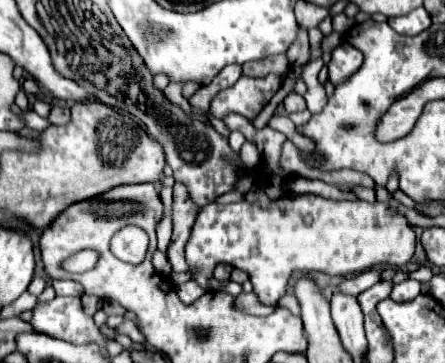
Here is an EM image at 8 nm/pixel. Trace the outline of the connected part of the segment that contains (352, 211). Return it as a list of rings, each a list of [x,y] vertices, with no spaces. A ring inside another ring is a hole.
[[[294,195],[292,199],[278,199],[274,201],[272,209],[264,211],[256,205],[250,205],[246,201],[242,203],[230,203],[230,205],[216,205],[216,203],[210,203],[210,205],[204,205],[204,217],[200,215],[196,219],[196,227],[192,229],[192,239],[188,239],[188,247],[186,247],[186,259],[190,263],[190,267],[196,267],[198,273],[196,273],[196,283],[202,287],[202,289],[208,289],[206,281],[212,277],[212,271],[218,263],[228,263],[232,267],[238,267],[238,269],[244,269],[250,273],[250,281],[254,285],[254,293],[258,295],[258,299],[264,303],[264,305],[276,305],[278,299],[286,293],[286,285],[288,285],[288,279],[290,275],[296,271],[296,273],[314,273],[314,271],[320,271],[320,273],[328,273],[328,275],[356,275],[356,273],[362,273],[374,265],[390,265],[390,267],[402,267],[410,261],[412,253],[414,253],[414,241],[416,241],[416,235],[412,231],[412,227],[406,223],[406,219],[402,215],[398,215],[394,209],[390,209],[386,203],[366,203],[366,201],[332,201],[332,199],[322,199],[318,195]]]

